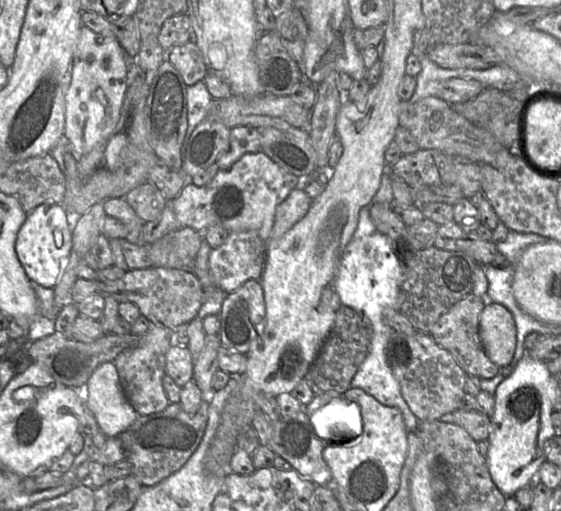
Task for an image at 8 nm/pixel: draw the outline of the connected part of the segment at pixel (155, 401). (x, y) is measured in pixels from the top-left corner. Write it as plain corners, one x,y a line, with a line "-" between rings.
149,321
148,330
142,336
142,345
122,352
114,361
122,390
128,402
139,415
162,412
170,404
163,388
162,379
166,374
166,355
171,347
173,333
173,329
158,322

